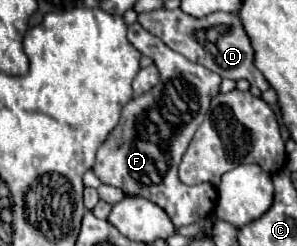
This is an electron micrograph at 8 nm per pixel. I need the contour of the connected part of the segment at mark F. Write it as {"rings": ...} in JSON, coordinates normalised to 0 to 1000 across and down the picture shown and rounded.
{"rings":[[[461,85],[434,102],[428,150],[455,199],[495,232],[515,232],[542,321],[508,370],[441,402],[414,435],[394,516],[327,606],[327,663],[313,671],[313,703],[340,744],[407,768],[428,801],[488,801],[529,825],[569,874],[589,923],[690,890],[724,850],[724,760],[710,744],[630,760],[603,736],[596,679],[663,516],[684,500],[710,402],[737,386],[744,313],[724,289],[650,256],[609,215],[569,199],[542,159],[508,142]]]}

